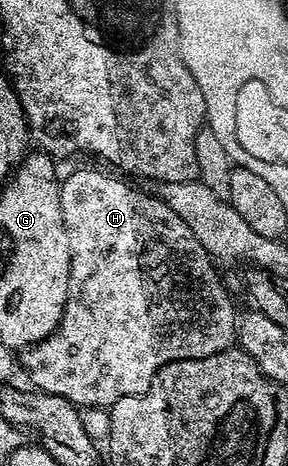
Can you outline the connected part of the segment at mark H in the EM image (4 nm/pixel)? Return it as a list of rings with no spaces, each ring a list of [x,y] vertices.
[[[82,167],[79,171],[74,171],[70,176],[61,180],[60,189],[60,209],[64,213],[64,229],[68,233],[68,245],[70,246],[70,280],[68,281],[68,297],[64,305],[62,320],[58,322],[58,328],[50,334],[47,339],[41,339],[25,348],[20,355],[20,367],[26,370],[26,375],[30,378],[31,388],[43,391],[56,397],[64,397],[79,409],[86,407],[102,407],[108,409],[120,397],[129,395],[139,395],[152,385],[152,377],[164,365],[184,361],[185,359],[199,359],[200,357],[212,357],[221,351],[229,351],[235,346],[238,334],[239,312],[234,312],[234,299],[230,296],[228,288],[222,284],[222,279],[218,276],[215,260],[196,241],[196,233],[184,225],[180,217],[166,202],[159,199],[157,194],[141,191],[138,187],[133,187],[125,178],[111,173],[109,170],[97,171],[94,167]]]

